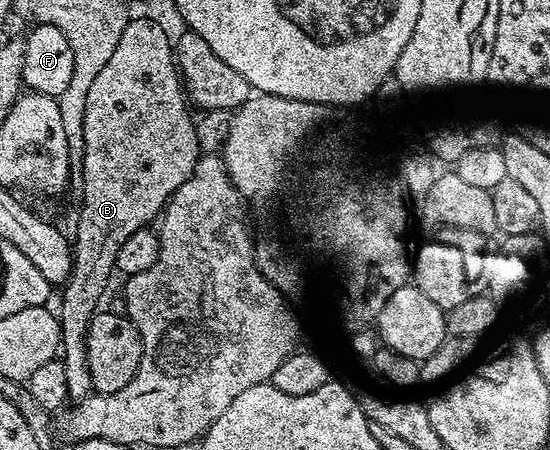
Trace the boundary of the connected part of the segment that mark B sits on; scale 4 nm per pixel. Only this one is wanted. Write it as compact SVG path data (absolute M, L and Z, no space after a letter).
M131 16L113 56L97 74L85 98L84 194L79 205L80 220L77 223L77 238L73 243L71 274L62 283L63 303L58 310L59 327L63 333L61 361L65 368L68 399L78 400L92 393L91 377L87 371L87 328L91 323L91 315L100 309L99 301L107 290L107 281L111 274L116 273L115 261L121 244L125 244L133 232L150 227L160 217L171 193L185 180L189 180L193 168L199 162L199 134L195 131L190 112L183 79L175 65L172 35L167 35L166 28L151 18Z

